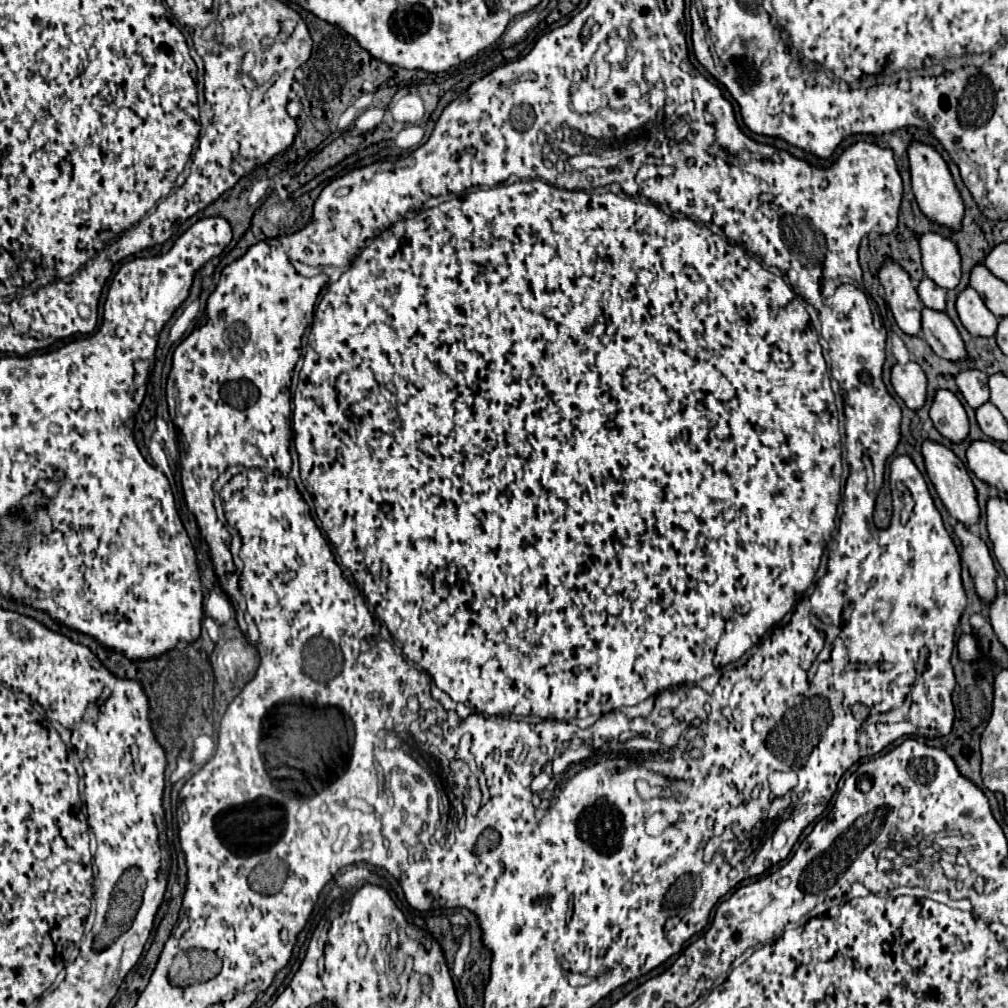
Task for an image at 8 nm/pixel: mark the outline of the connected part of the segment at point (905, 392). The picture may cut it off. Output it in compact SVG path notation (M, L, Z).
M895 364L891 370L891 384L897 396L911 410L921 410L927 400L927 378L919 364Z

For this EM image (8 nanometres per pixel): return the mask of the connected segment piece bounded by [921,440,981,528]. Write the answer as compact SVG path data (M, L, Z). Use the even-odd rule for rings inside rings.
M925 440L923 444L923 458L925 458L925 468L927 468L927 476L933 482L941 502L945 504L945 508L949 510L949 514L961 522L965 528L969 528L971 524L979 522L979 504L977 504L977 494L975 494L975 486L967 474L967 468L963 466L963 462L945 446L935 444L931 440Z

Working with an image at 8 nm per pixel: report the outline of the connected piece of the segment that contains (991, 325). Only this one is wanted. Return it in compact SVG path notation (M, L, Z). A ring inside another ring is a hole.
M965 288L959 294L957 312L969 334L983 336L983 338L995 336L999 320L997 320L997 316L993 316L993 312L989 312L989 308L985 308L983 300L979 298L979 294L973 288Z

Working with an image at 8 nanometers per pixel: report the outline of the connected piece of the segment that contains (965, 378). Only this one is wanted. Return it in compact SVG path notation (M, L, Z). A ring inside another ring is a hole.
M963 370L955 380L957 388L967 400L967 404L977 410L985 402L989 402L989 384L987 384L987 374L979 370Z

